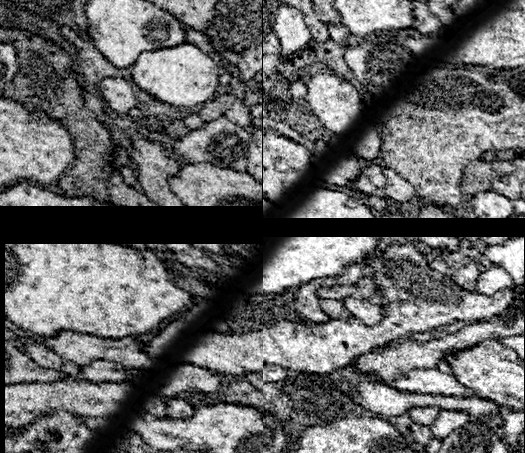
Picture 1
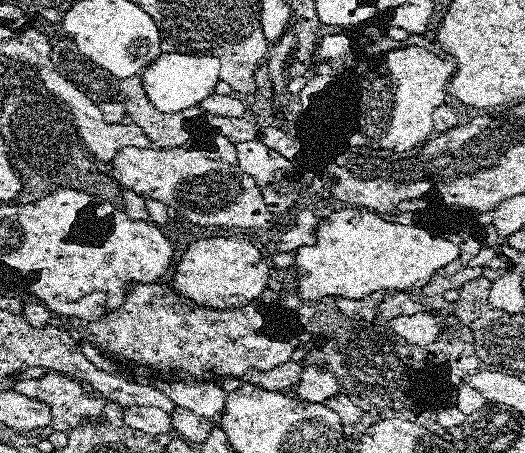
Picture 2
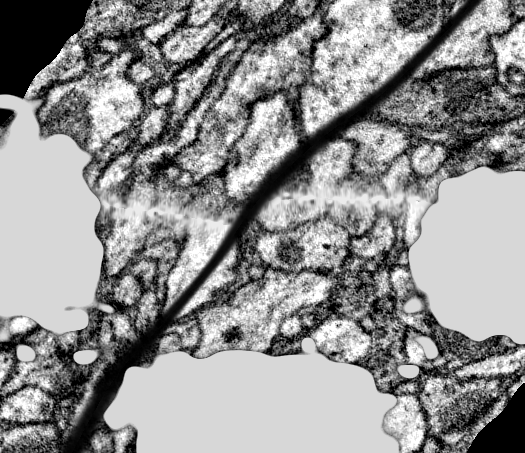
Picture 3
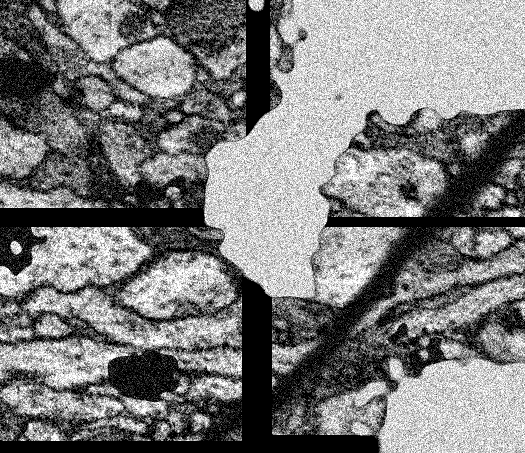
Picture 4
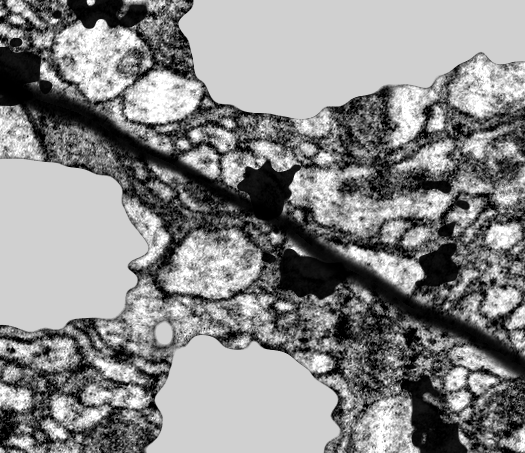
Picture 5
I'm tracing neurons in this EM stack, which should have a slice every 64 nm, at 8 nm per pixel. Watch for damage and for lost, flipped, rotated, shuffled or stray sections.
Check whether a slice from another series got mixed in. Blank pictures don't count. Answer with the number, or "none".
none

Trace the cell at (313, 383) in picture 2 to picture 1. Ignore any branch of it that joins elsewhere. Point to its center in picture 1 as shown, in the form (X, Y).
(267, 373)

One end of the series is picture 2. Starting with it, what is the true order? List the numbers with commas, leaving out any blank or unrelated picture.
2, 5, 3, 4, 1

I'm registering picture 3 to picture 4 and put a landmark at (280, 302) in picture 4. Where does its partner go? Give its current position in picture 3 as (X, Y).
(210, 185)

